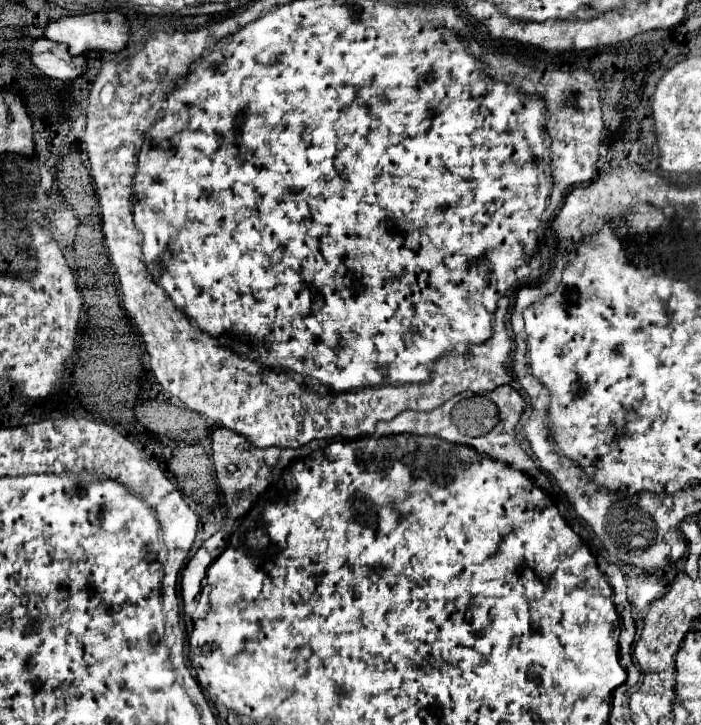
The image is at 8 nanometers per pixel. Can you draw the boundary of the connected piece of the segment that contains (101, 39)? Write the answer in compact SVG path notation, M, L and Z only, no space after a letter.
M108 11L108 13L88 13L88 15L70 15L70 17L62 17L56 21L50 21L44 27L44 37L54 41L54 43L64 43L68 45L70 55L84 55L96 49L106 49L106 51L120 51L124 49L126 41L128 41L128 23L124 21L124 17L116 11Z

